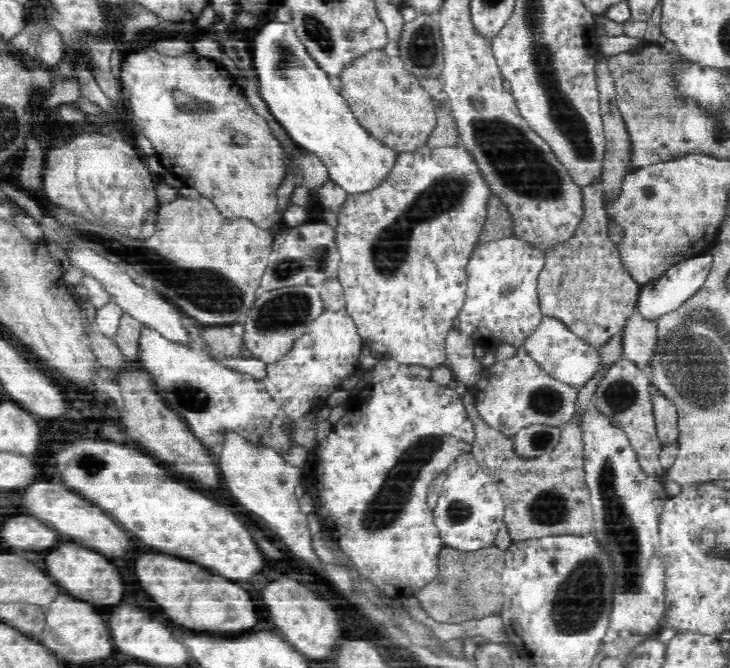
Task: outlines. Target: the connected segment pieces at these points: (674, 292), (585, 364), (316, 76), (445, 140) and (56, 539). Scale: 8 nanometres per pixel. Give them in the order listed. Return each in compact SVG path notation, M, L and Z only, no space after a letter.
M710 251L704 252L702 257L683 260L671 266L660 278L652 279L650 283L641 285L636 313L654 322L658 316L676 310L682 302L690 298L703 285L712 268L712 258Z
M545 317L534 332L523 343L524 348L539 360L548 372L565 383L582 388L599 369L597 349L586 344L578 335L574 334L562 320L555 317Z
M267 20L255 36L254 46L256 48L251 48L252 52L256 50L254 54L251 52L252 62L254 62L252 69L262 86L260 96L266 103L270 114L284 129L293 144L313 154L324 166L330 182L342 192L346 192L347 196L368 195L384 187L391 178L396 165L399 164L401 152L376 138L372 131L360 124L352 112L350 103L339 93L335 79L320 67L320 63L308 53L307 48L300 44L290 24L278 24L278 22L268 24Z
M442 90L442 93L432 98L432 101L437 123L427 140L427 147L436 148L460 144L460 131L450 99Z
M18 516L8 520L2 532L2 546L6 548L6 552L16 550L38 552L54 548L60 542L62 542L60 532L56 532L54 527L50 528L42 520L32 516Z

